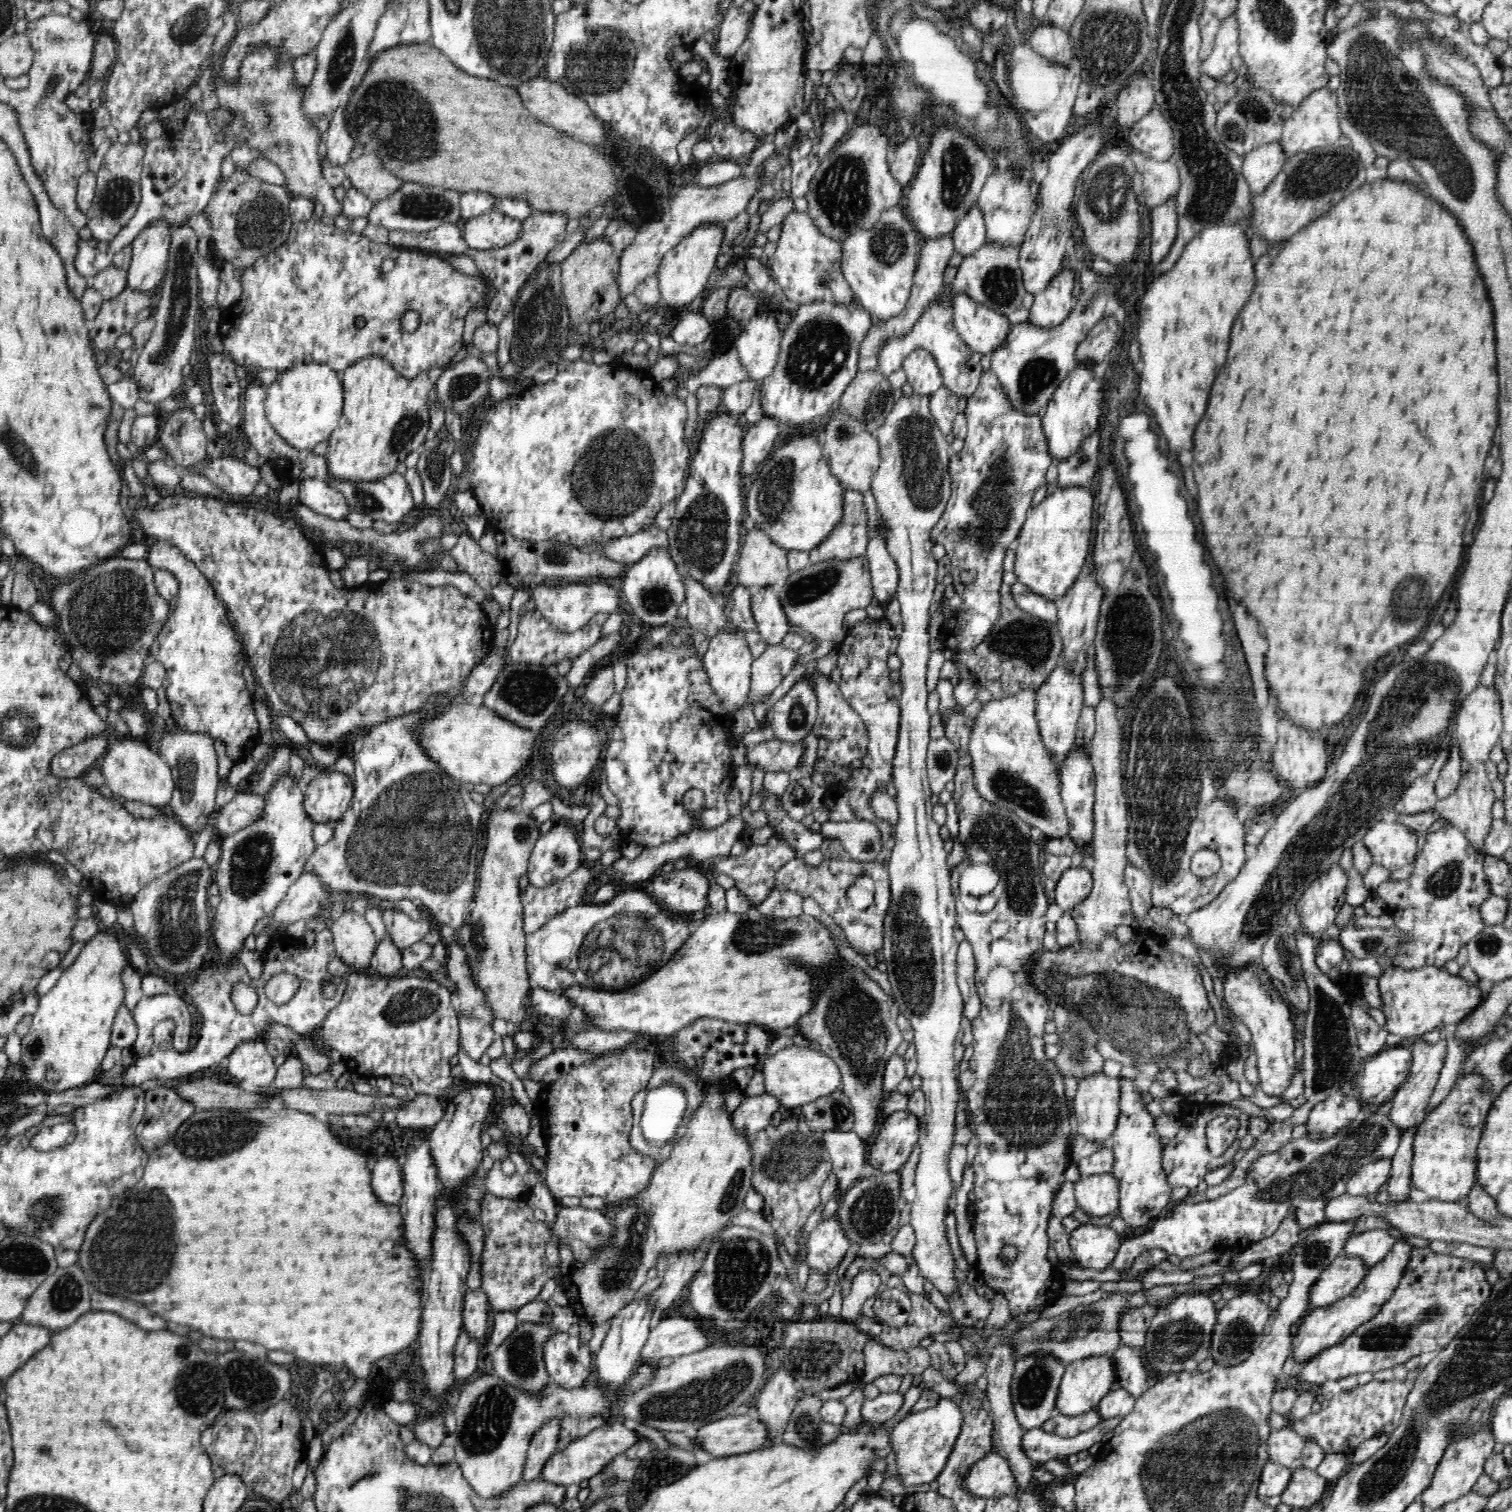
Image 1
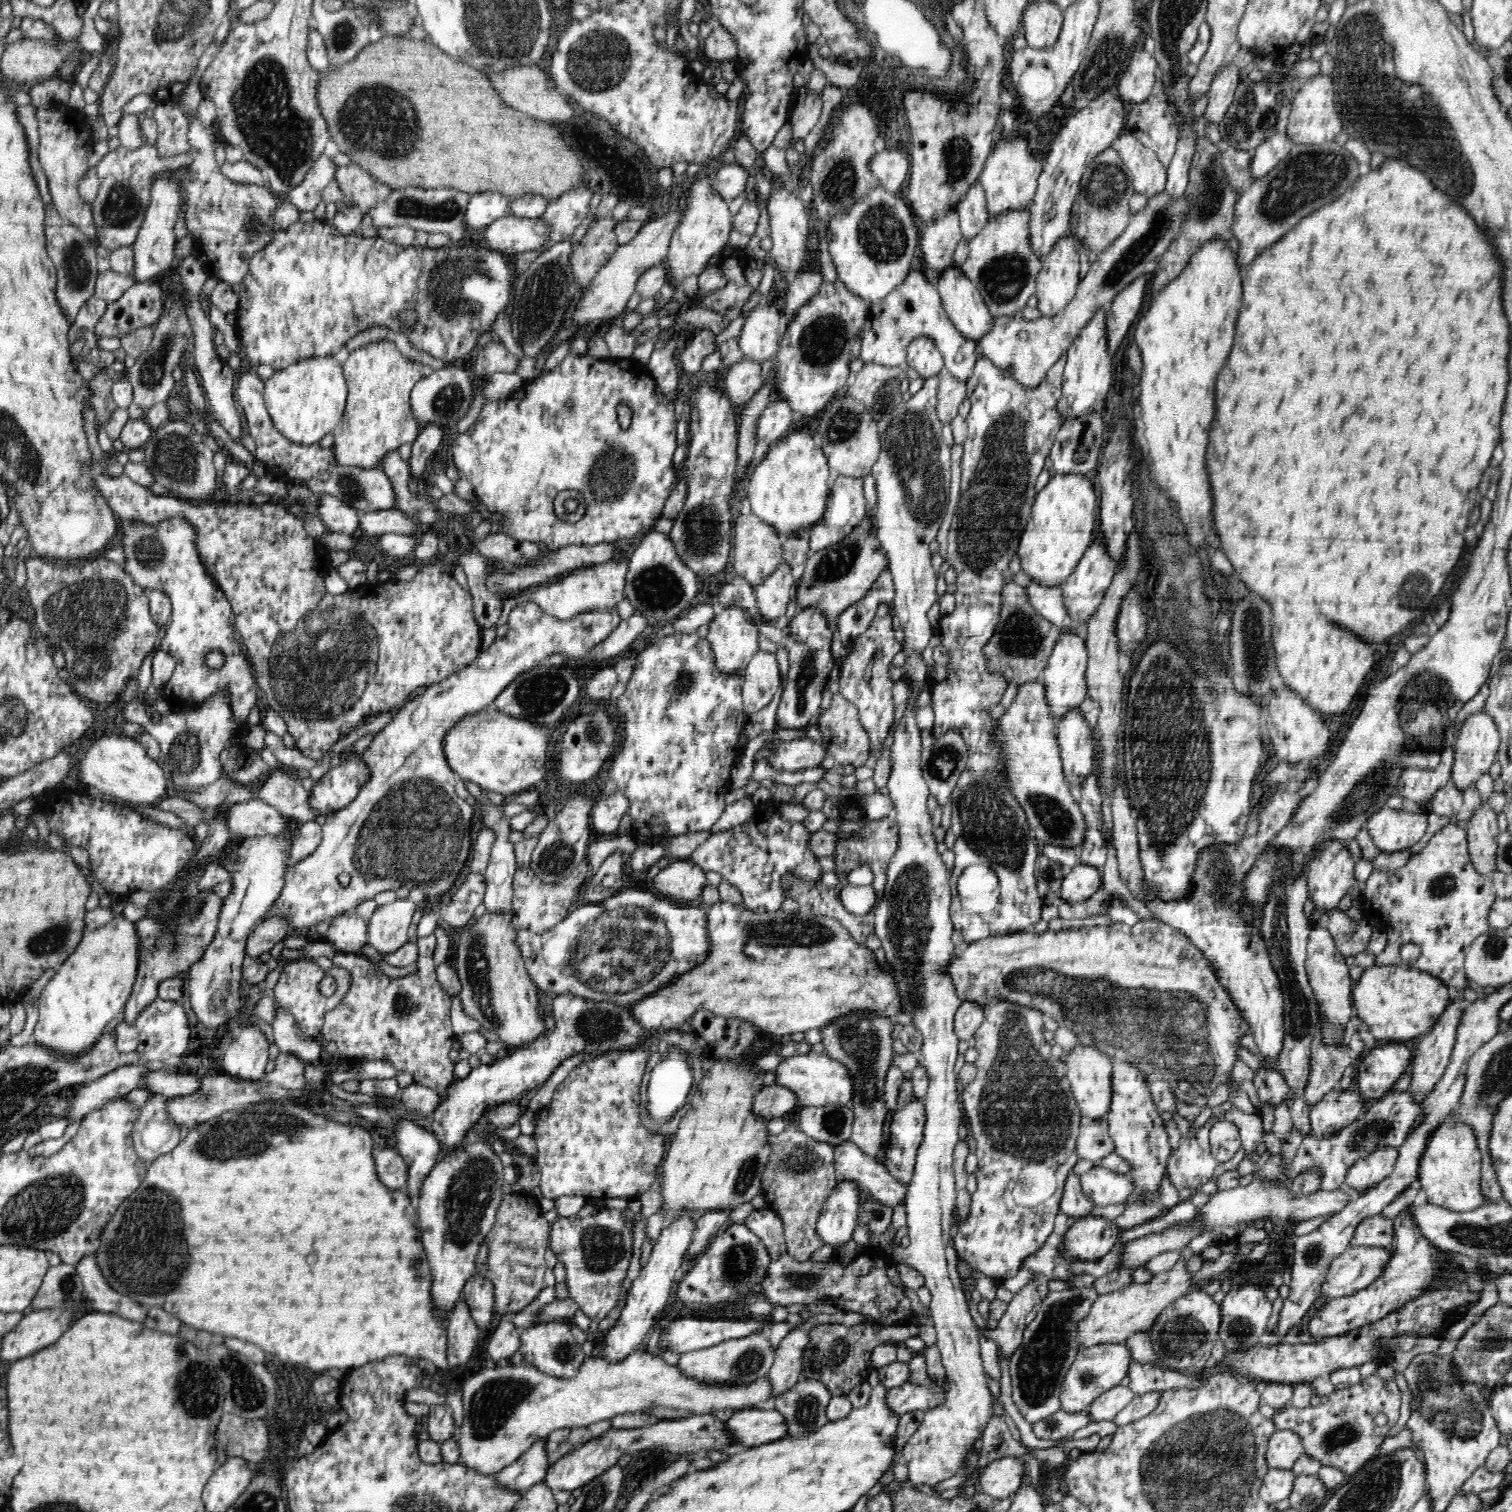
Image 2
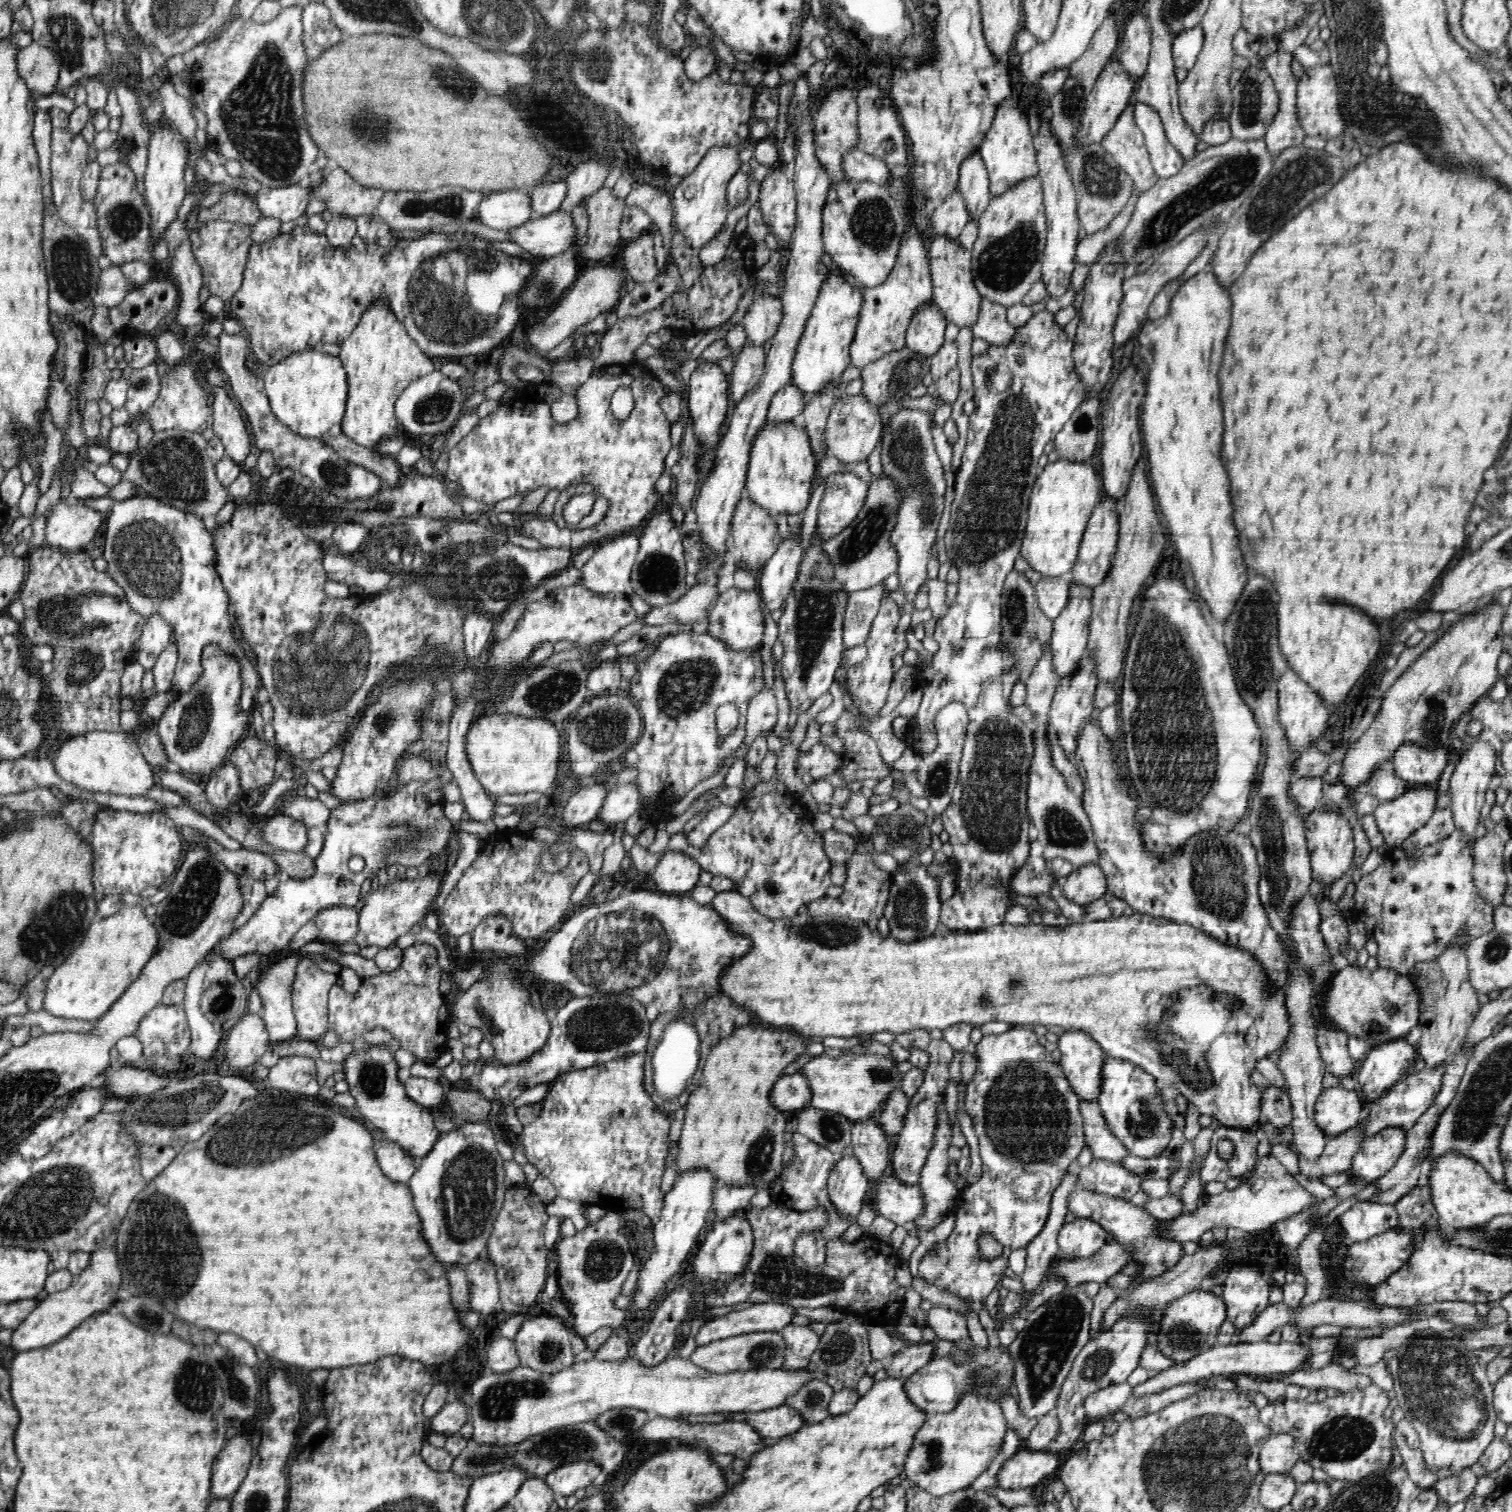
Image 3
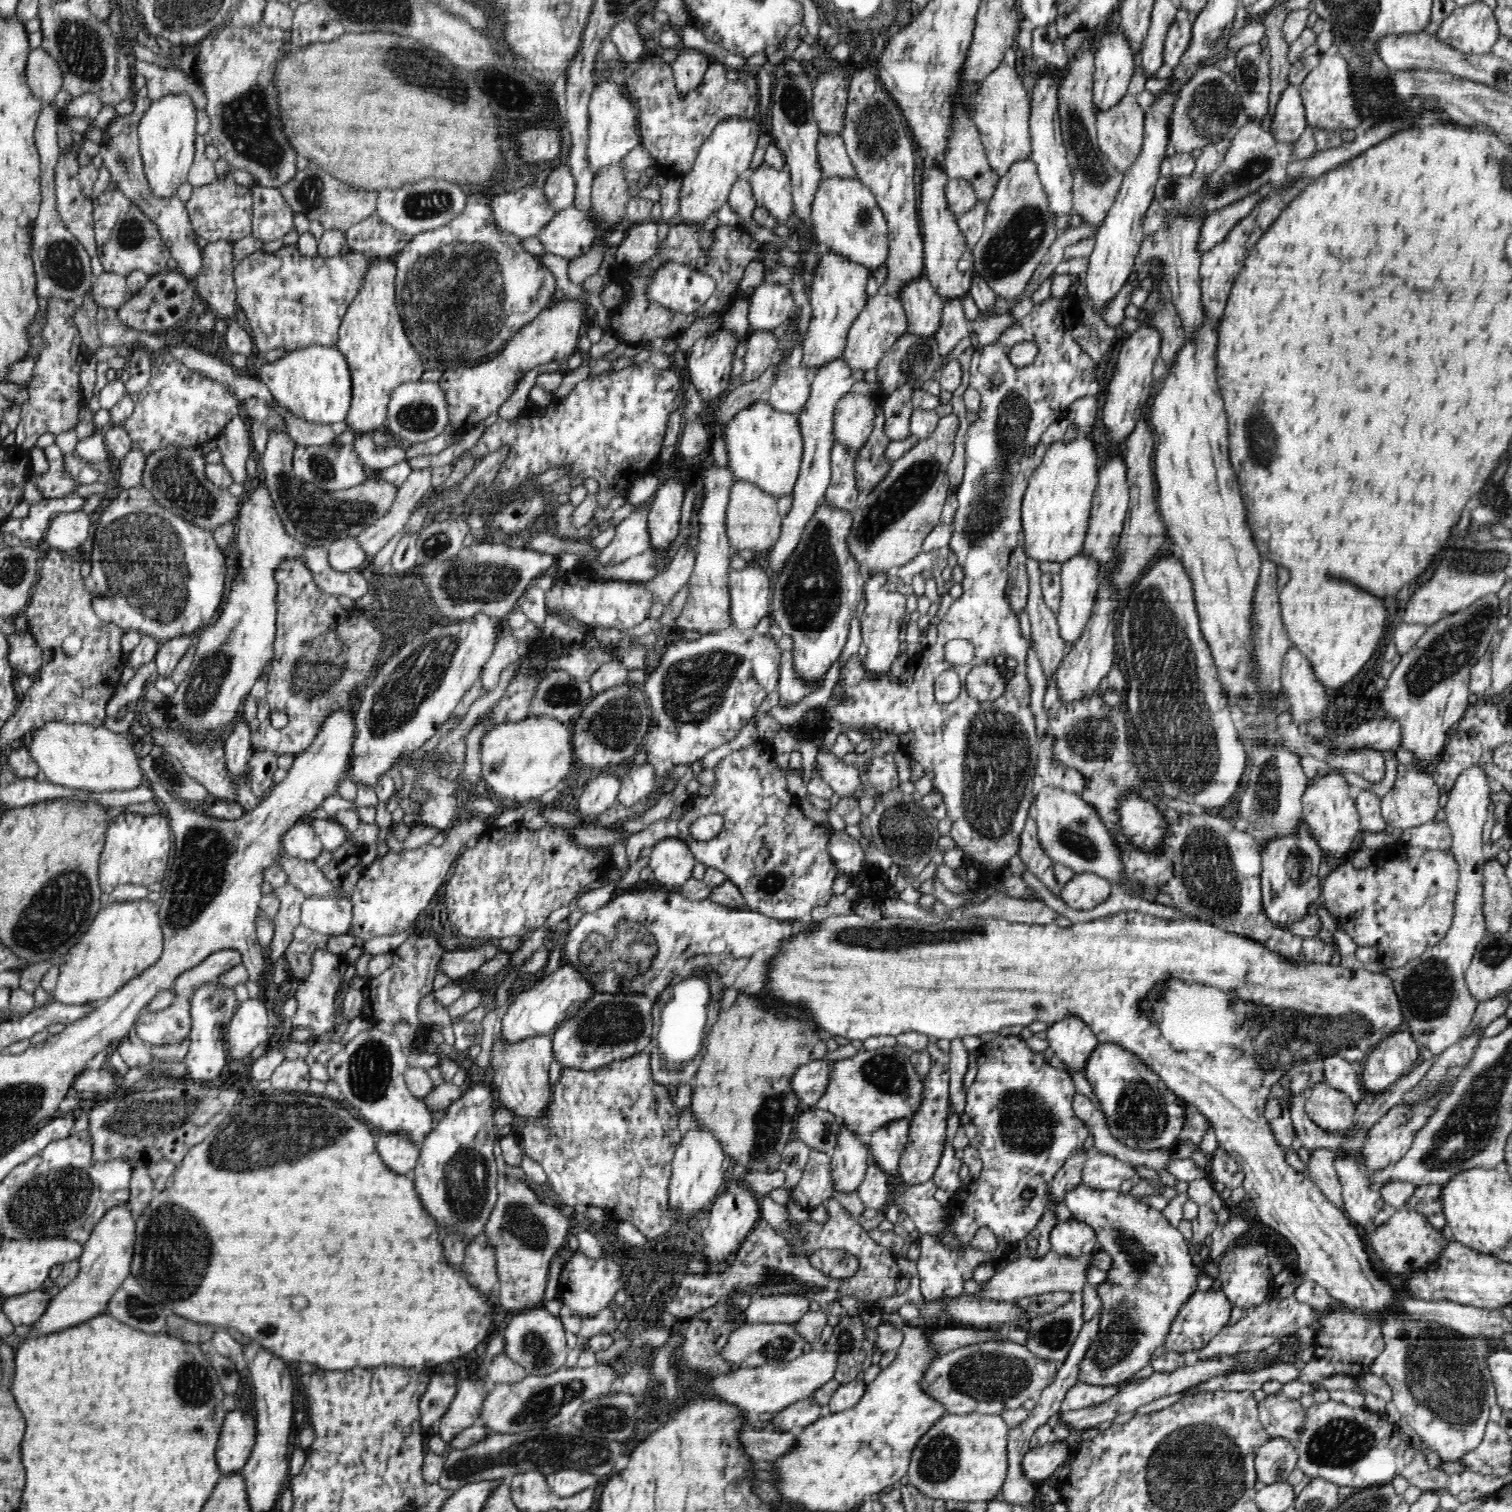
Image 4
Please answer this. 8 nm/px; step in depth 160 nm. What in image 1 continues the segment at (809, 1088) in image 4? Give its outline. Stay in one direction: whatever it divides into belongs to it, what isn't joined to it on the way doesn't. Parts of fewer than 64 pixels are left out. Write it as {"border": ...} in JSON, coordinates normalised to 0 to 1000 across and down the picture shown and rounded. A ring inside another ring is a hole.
{"border":[[[509,724],[493,725],[491,730],[483,735],[484,744],[488,749],[493,752],[505,747],[505,745],[509,743],[511,737],[516,733],[516,731],[516,728]]]}

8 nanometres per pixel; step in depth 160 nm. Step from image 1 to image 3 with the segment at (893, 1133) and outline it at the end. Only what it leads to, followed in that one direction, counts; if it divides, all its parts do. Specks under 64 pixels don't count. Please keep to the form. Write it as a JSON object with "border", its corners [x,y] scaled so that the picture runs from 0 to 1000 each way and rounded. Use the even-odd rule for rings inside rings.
{"border":[[[616,687],[612,695],[614,697],[613,708],[608,720],[602,727],[598,743],[596,745],[595,750],[594,750],[594,755],[593,755],[591,761],[591,765],[590,765],[590,777],[600,784],[607,782],[611,769],[614,767],[614,759],[616,759],[617,745],[619,743],[619,731],[621,728],[624,726],[624,721],[627,718],[627,706],[631,698],[630,693],[624,687]]]}

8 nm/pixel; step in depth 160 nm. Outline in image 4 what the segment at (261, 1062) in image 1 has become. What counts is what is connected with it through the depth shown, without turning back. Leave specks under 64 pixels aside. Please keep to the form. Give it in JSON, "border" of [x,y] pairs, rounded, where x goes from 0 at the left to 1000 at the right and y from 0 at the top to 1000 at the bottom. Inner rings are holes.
{"border":[[[164,660],[159,663],[158,667],[151,677],[149,683],[149,692],[155,701],[165,701],[165,697],[169,692],[177,690],[181,673],[176,662]]]}

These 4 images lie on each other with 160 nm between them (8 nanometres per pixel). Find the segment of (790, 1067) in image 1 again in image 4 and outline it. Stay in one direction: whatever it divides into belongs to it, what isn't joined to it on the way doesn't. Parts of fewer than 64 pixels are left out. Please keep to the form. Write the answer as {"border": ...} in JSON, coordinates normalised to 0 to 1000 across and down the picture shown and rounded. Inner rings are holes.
{"border":[[[592,692],[570,694],[564,699],[552,702],[548,710],[548,716],[540,733],[555,739],[561,748],[574,758],[581,745],[591,740],[603,739],[609,729],[611,712],[606,710],[604,704]]]}

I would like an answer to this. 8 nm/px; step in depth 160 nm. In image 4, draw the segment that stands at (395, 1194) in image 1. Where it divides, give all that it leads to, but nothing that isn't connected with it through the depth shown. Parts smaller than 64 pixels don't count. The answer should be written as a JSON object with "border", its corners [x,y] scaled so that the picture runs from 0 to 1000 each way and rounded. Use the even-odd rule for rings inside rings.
{"border":[[[253,749],[249,757],[251,766],[257,773],[265,777],[272,777],[276,770],[277,761],[270,752],[265,749]]]}

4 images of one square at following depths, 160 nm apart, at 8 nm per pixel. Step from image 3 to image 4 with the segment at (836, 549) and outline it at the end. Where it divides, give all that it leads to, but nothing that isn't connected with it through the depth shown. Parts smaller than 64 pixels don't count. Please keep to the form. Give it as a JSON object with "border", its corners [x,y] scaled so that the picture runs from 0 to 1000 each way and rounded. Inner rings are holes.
{"border":[[[632,274],[622,276],[618,286],[592,304],[587,314],[571,328],[563,339],[560,364],[566,370],[569,381],[579,381],[593,374],[595,376],[610,365],[610,358],[616,350],[622,347],[622,339],[628,326],[626,310],[634,284]]]}

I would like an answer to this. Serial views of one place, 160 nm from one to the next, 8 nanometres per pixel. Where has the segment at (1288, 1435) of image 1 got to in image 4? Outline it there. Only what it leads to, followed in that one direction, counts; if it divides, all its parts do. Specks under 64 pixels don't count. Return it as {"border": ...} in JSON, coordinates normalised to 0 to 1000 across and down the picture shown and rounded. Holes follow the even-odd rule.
{"border":[[[849,951],[841,952],[831,961],[830,973],[835,981],[849,980],[858,970],[858,958]]]}

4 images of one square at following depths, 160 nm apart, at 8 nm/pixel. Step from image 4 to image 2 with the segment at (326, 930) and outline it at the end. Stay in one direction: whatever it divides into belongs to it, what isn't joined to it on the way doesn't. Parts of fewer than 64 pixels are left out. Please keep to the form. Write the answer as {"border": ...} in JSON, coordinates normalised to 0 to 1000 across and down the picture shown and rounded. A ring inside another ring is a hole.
{"border":[[[233,602],[222,606],[218,610],[218,614],[213,621],[223,630],[238,632],[238,628],[241,628],[243,625],[242,608],[238,607]]]}

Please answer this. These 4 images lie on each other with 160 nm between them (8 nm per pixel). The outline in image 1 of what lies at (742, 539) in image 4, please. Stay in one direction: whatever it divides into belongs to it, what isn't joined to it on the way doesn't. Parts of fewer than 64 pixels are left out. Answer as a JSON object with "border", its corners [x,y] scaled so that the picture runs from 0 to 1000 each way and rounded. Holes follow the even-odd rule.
{"border":[[[500,348],[491,355],[485,386],[500,390],[514,388],[522,382],[524,379],[521,374],[521,365],[512,360]]]}

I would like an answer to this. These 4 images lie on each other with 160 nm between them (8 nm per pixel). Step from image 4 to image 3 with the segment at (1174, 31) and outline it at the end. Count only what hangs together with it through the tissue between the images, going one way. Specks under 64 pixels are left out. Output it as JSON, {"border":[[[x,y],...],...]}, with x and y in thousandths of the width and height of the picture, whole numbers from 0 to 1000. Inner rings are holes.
{"border":[[[791,17],[776,25],[775,36],[777,44],[787,47],[796,31],[796,22],[795,17]]]}

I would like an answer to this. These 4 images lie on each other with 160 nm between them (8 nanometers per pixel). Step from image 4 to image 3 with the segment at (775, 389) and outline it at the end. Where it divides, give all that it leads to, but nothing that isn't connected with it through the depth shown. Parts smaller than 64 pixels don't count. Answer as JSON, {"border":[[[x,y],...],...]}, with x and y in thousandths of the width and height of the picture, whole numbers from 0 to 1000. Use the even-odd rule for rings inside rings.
{"border":[[[522,253],[511,263],[507,273],[508,280],[528,278],[532,269],[532,260]]]}

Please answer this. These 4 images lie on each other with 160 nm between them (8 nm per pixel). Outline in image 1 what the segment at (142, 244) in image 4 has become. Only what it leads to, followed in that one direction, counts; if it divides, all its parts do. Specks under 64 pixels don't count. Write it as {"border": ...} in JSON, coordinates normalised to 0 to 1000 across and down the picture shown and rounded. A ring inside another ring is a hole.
{"border":[[[76,94],[67,103],[67,109],[64,114],[63,130],[60,139],[57,141],[57,149],[60,151],[62,157],[73,160],[77,155],[85,148],[89,143],[93,132],[93,114],[96,97],[95,95]]]}

